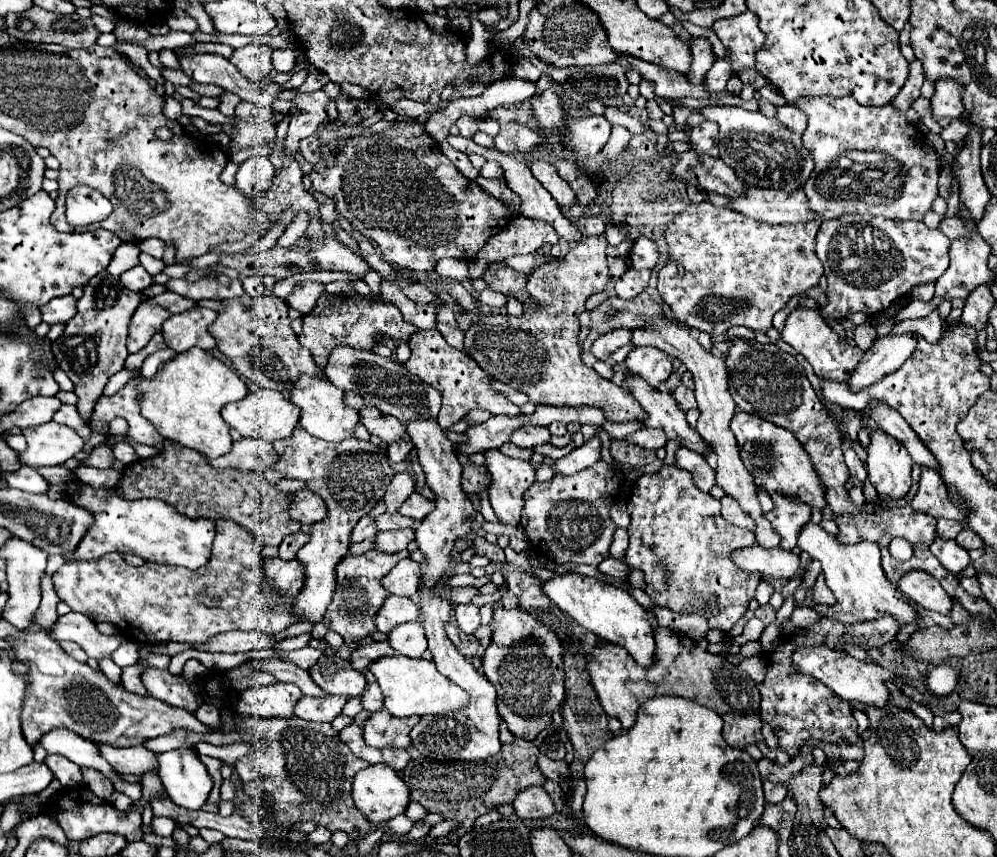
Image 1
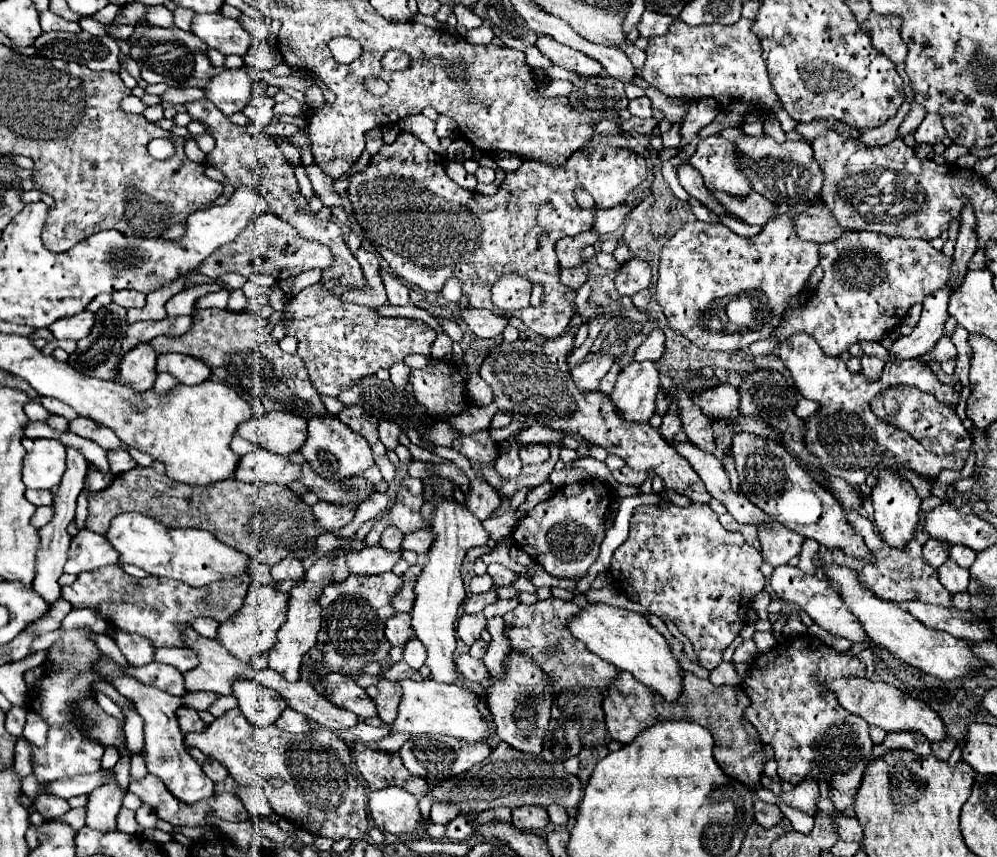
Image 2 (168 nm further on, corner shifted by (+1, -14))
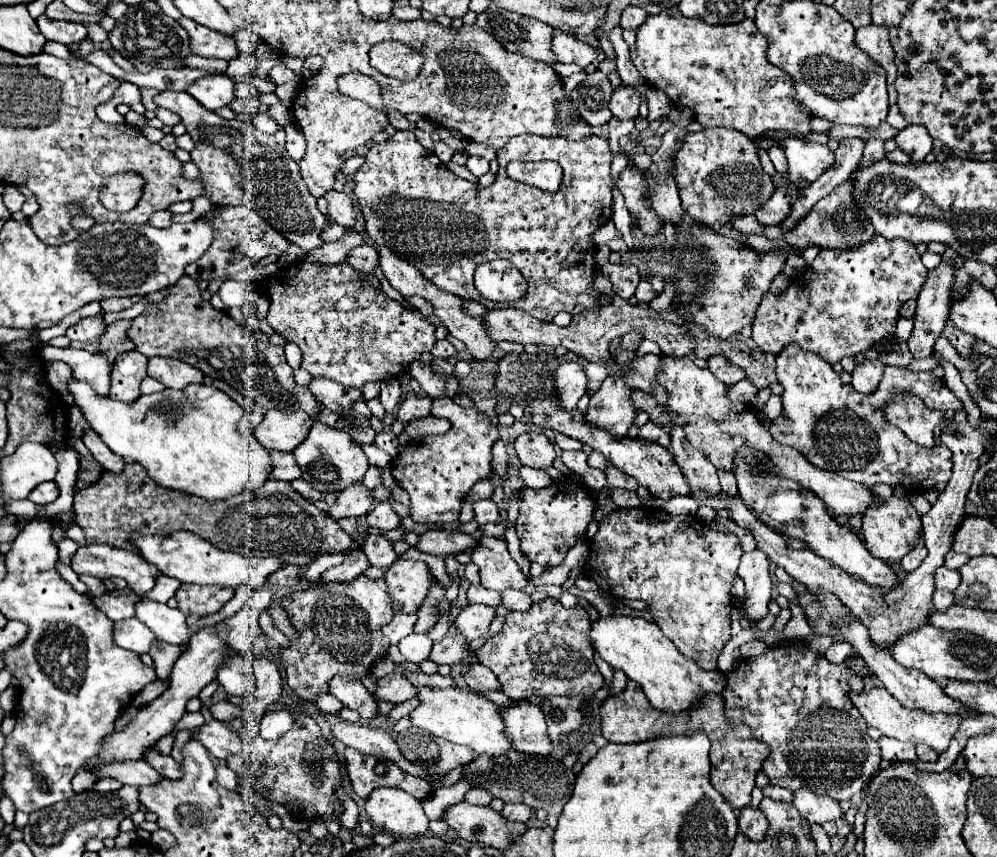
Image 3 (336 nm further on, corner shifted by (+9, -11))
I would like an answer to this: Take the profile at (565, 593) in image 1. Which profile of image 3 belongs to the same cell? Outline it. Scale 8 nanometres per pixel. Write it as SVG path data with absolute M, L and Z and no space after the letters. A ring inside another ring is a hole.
M600 616L590 624L590 642L592 648L606 660L612 668L622 670L628 680L634 680L642 686L650 704L658 710L680 712L688 710L698 696L706 692L722 692L726 688L726 676L718 670L702 670L694 660L682 656L678 648L662 634L654 622L646 622L640 616L618 616L608 618Z

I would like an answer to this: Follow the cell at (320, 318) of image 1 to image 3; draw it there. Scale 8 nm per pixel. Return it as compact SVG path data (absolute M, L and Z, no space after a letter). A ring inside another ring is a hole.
M308 262L286 266L268 278L270 310L266 320L274 332L302 350L300 368L312 376L362 388L372 380L400 376L436 344L434 324L364 282L378 280L354 272L350 264L322 266Z

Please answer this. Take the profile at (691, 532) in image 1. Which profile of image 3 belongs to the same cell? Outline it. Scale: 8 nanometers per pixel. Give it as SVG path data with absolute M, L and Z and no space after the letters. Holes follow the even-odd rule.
M620 508L600 520L600 528L590 544L588 566L584 574L590 576L602 594L618 600L642 600L648 604L648 612L666 638L684 654L690 656L700 668L714 670L716 658L724 644L730 640L730 612L732 612L732 586L738 576L742 548L732 532L716 532L696 516L672 516L662 510Z

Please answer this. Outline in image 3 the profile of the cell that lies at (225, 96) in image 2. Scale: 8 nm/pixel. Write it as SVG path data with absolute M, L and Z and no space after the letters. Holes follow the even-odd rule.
M212 74L196 80L192 86L188 86L186 92L194 96L204 108L218 110L222 106L230 106L230 102L236 98L234 86L236 86L234 78L226 74Z

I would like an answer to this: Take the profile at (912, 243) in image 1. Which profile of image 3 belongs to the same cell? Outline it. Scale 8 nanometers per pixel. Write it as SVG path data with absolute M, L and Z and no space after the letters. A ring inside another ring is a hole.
M874 236L870 242L854 246L854 248L822 248L812 266L806 268L806 284L804 290L796 290L796 282L790 284L784 296L764 294L762 302L756 310L754 326L752 326L752 340L764 350L778 354L790 342L796 342L800 348L820 354L826 362L834 364L840 362L844 356L854 356L868 350L872 344L892 338L896 330L896 320L900 318L900 306L916 298L922 282L926 280L928 270L916 252L916 246L908 240L886 240L882 236Z

